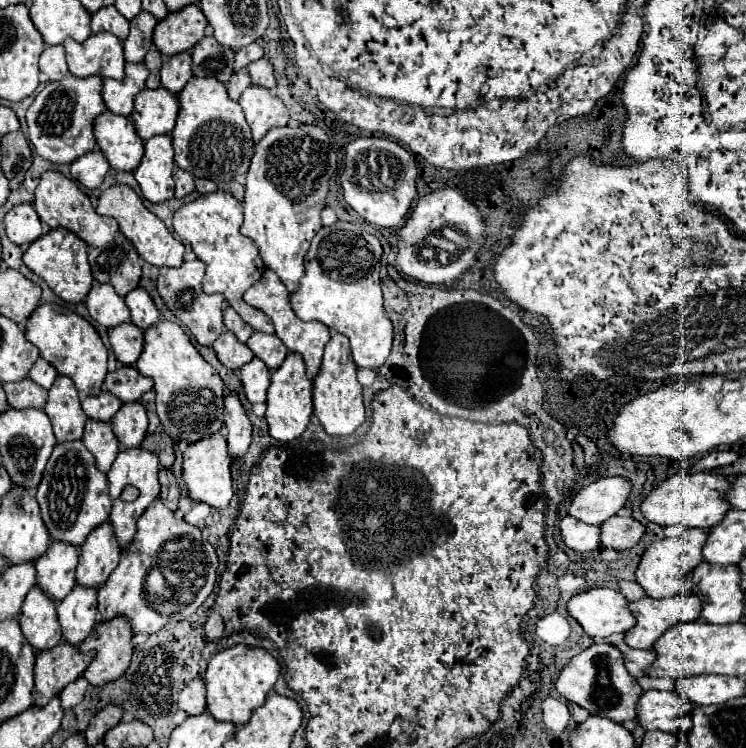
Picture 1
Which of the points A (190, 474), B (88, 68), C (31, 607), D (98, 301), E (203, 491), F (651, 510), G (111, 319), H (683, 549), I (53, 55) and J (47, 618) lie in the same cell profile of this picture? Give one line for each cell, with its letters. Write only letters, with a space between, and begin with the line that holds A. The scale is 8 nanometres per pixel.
A E
B
C J
D G
F
H
I

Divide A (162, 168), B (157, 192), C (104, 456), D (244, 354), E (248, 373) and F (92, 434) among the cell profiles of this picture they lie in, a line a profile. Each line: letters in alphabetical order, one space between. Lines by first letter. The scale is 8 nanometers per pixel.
A B
C F
D
E

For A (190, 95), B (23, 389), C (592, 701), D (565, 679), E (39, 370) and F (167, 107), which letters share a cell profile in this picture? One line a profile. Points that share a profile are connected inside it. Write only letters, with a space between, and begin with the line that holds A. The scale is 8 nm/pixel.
A
B
C D
E
F

